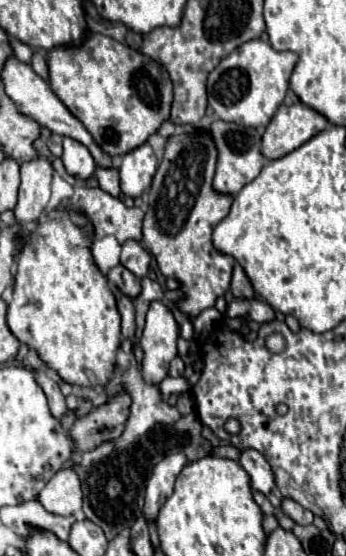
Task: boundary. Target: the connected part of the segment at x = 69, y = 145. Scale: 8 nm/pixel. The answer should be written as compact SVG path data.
M64 138L62 162L64 162L66 172L70 176L74 176L76 180L80 180L80 182L94 176L96 164L94 164L94 158L92 158L90 150L84 144L80 144L78 140L74 140L74 138Z

